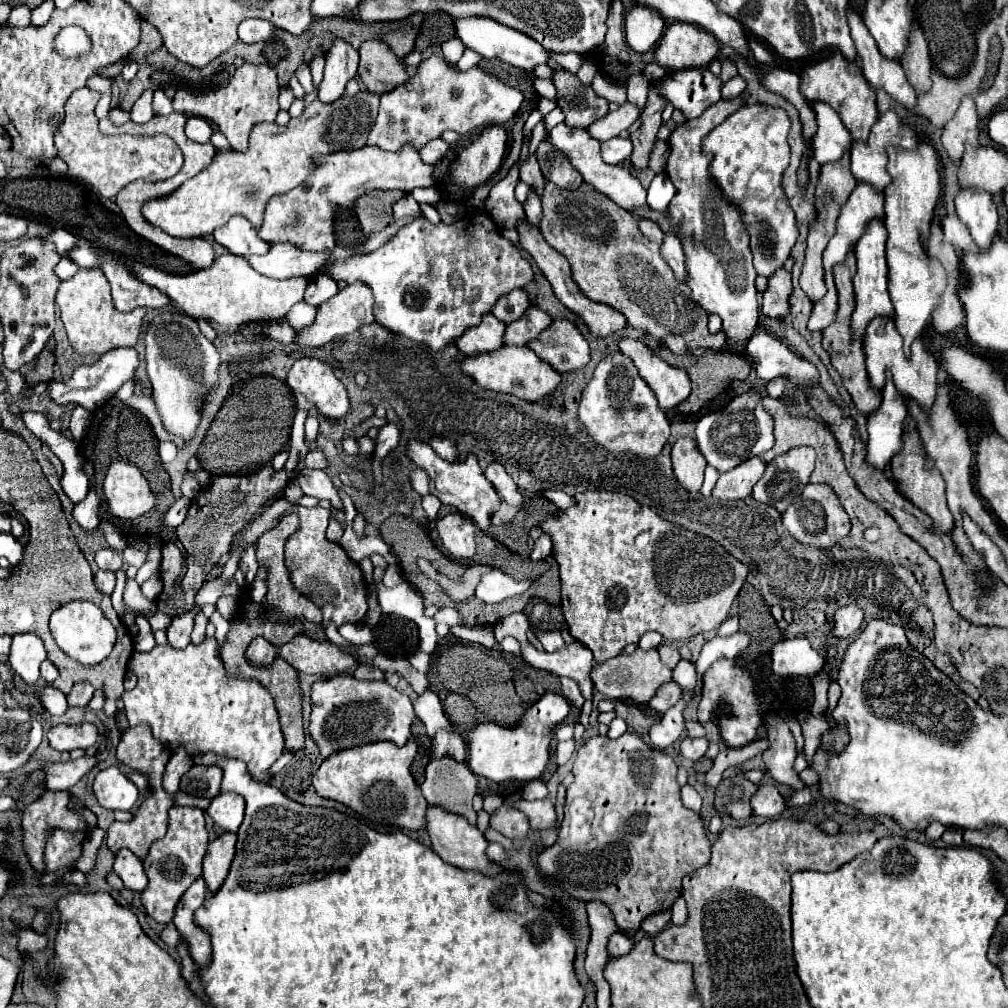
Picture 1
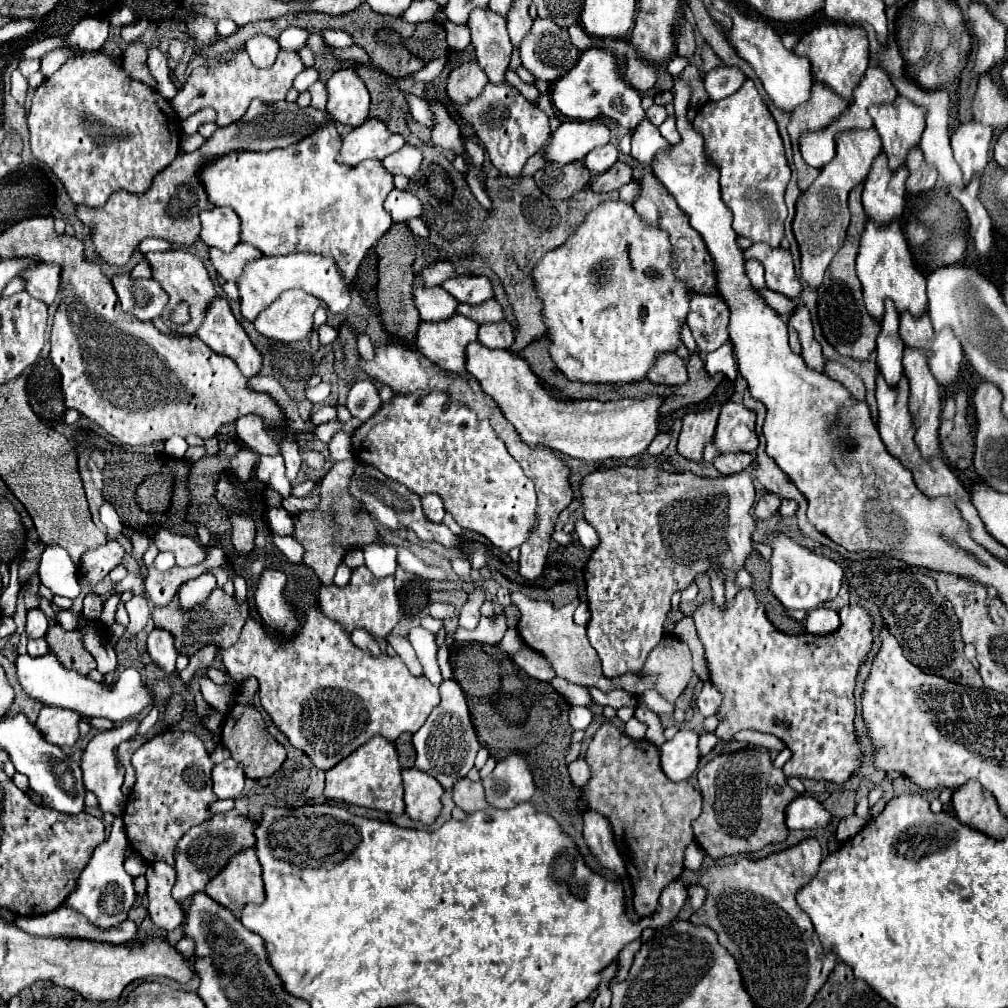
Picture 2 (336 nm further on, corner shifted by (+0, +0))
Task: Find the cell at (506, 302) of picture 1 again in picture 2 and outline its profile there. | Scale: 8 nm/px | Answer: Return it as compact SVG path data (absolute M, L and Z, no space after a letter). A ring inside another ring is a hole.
M460 276L456 280L448 280L442 288L446 288L456 300L472 306L494 298L492 282L486 276Z

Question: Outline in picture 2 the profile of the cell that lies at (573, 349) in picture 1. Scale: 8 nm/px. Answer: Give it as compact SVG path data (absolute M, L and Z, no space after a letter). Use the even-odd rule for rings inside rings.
M508 322L482 324L478 340L486 348L504 348L504 350L510 350L512 348L512 336L514 336L514 328Z

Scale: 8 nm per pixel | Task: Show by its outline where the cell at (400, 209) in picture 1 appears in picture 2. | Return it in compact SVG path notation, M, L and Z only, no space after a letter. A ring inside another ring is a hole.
M488 82L484 92L476 100L464 106L456 106L456 110L464 120L468 120L474 126L496 170L510 178L522 174L526 160L542 149L550 133L546 114L540 108L534 108L528 102L524 102L522 94L516 88L512 88L508 82L504 84Z

